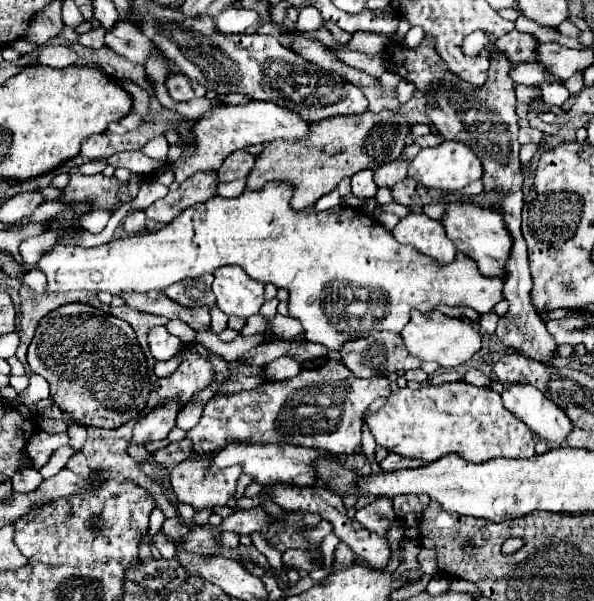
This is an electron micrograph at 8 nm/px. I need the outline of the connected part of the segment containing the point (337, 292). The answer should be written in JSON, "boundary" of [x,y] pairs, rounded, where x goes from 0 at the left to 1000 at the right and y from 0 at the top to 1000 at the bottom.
{"boundary":[[[456,301],[456,304],[446,304],[443,314],[436,318],[423,318],[423,314],[412,314],[402,328],[396,331],[379,331],[379,328],[355,328],[352,334],[345,338],[335,338],[328,344],[318,344],[308,351],[308,358],[301,358],[295,368],[288,368],[285,374],[271,378],[268,384],[254,384],[254,388],[234,388],[234,391],[217,391],[217,394],[207,394],[207,398],[194,398],[180,408],[170,408],[170,411],[157,411],[157,414],[140,414],[140,411],[93,411],[86,421],[72,424],[69,434],[66,434],[66,448],[76,451],[79,464],[82,464],[82,474],[79,474],[79,484],[130,484],[130,481],[146,481],[146,484],[184,484],[184,488],[204,488],[204,484],[274,484],[281,481],[288,471],[295,468],[305,468],[311,461],[335,461],[342,454],[359,454],[365,444],[375,444],[375,441],[402,441],[423,464],[436,468],[436,471],[460,471],[463,478],[476,478],[487,484],[487,527],[500,531],[507,541],[510,541],[510,551],[513,551],[513,564],[524,567],[524,571],[540,571],[561,584],[571,584],[571,577],[577,577],[581,567],[591,567],[591,564],[604,564],[604,561],[621,561],[635,551],[662,551],[662,554],[675,554],[678,544],[689,537],[689,524],[692,524],[692,514],[702,514],[702,517],[726,517],[729,511],[736,507],[783,507],[783,511],[793,511],[800,514],[806,524],[813,521],[827,521],[830,511],[847,501],[847,468],[854,464],[854,458],[847,458],[847,464],[820,464],[816,458],[806,454],[803,448],[803,438],[793,434],[786,424],[779,421],[769,421],[766,434],[756,438],[756,441],[736,441],[726,428],[715,428],[712,421],[699,418],[692,408],[675,408],[665,401],[665,394],[641,374],[635,371],[631,364],[625,364],[614,351],[608,348],[591,348],[591,344],[577,344],[577,341],[567,341],[561,348],[551,348],[551,351],[540,351],[534,354],[530,344],[517,344],[510,351],[493,351],[490,348],[490,324],[493,324],[493,308],[483,304],[483,301]]]}

